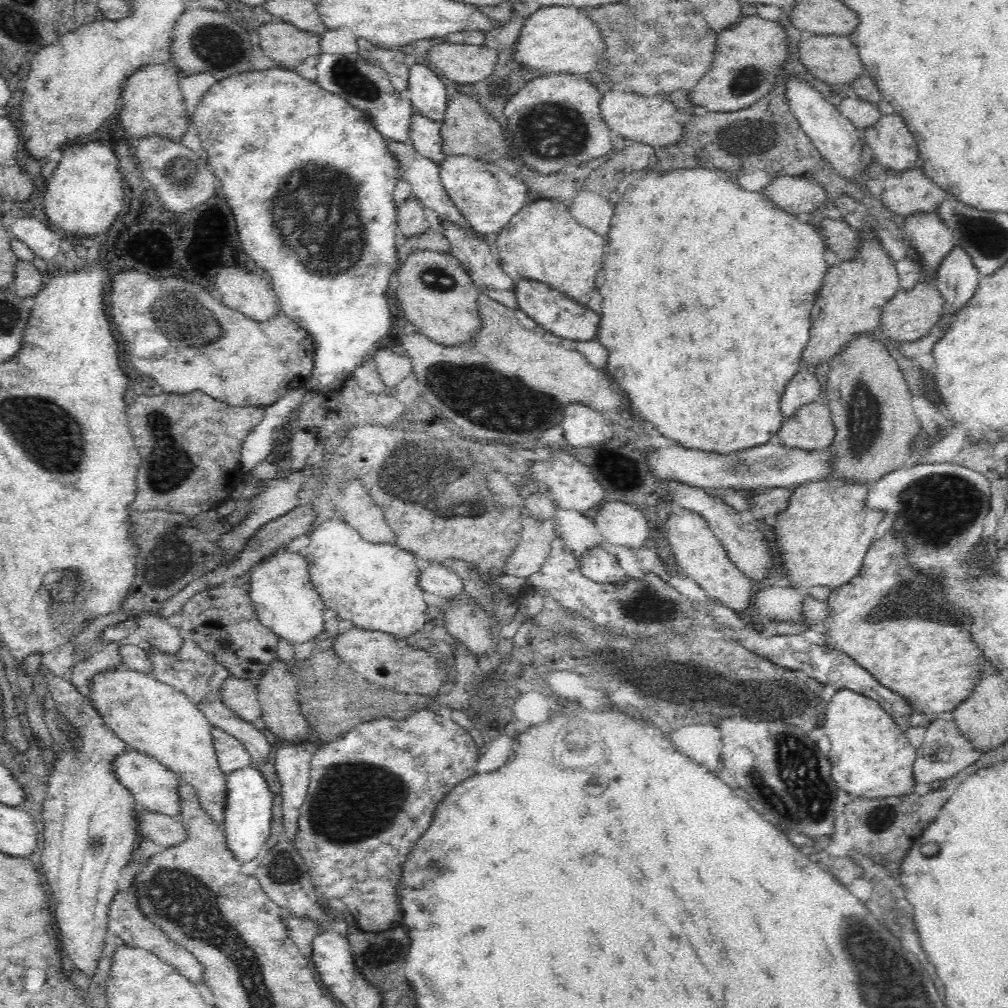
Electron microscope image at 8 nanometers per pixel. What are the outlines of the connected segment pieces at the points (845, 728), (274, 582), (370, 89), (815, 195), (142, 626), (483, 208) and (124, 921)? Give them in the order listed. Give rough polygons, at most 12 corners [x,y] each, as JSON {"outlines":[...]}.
{"outlines":[[[879,702],[826,712],[832,778],[868,799],[914,789],[916,750]],[[286,548],[251,569],[260,622],[290,644],[324,630],[308,563]],[[358,52],[318,55],[313,82],[409,142],[404,91]],[[774,177],[760,193],[791,215],[822,209],[823,186]],[[139,616],[138,631],[148,647],[168,655],[187,636],[170,619]],[[445,155],[438,172],[477,234],[498,233],[528,203],[496,162]],[[136,884],[108,908],[107,933],[204,982],[204,966],[138,908]]]}

